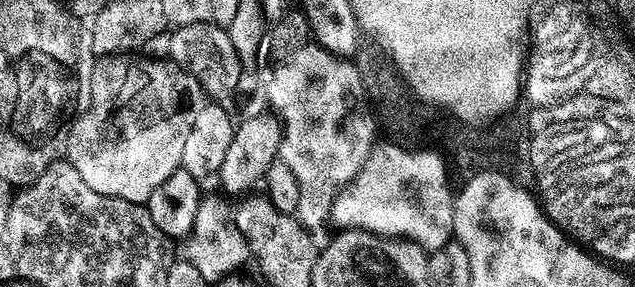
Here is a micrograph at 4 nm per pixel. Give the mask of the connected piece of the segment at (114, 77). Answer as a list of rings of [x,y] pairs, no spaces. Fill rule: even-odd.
[[[121,54],[97,59],[90,78],[90,106],[72,123],[66,159],[90,190],[147,205],[150,194],[181,168],[182,149],[206,97],[200,83],[177,64],[163,59],[136,58],[132,54]]]

